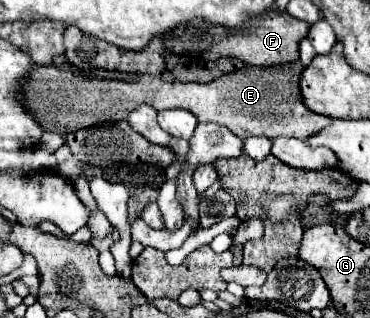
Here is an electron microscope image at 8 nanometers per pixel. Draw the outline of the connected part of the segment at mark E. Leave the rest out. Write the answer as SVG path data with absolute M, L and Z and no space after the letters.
M293 61L293 63L277 65L277 67L251 67L251 65L245 65L239 71L223 75L223 77L211 81L211 83L199 85L199 83L179 83L179 81L165 83L159 77L153 77L153 75L141 75L137 81L85 77L85 75L73 75L71 71L57 69L53 65L41 65L41 67L35 67L25 77L25 83L21 87L21 103L25 103L29 113L37 119L37 123L41 123L41 127L45 127L45 131L53 131L53 133L61 133L61 135L67 135L67 133L73 133L77 129L85 129L85 127L91 127L91 125L97 125L97 123L125 119L129 115L129 111L133 111L135 107L147 103L147 105L155 107L157 111L163 111L163 109L187 109L201 123L213 121L213 123L225 125L241 139L247 139L251 135L269 137L269 139L275 139L275 137L307 139L309 135L319 133L327 123L331 123L331 119L325 117L325 115L317 115L317 113L309 111L303 105L301 93L299 93L301 71L303 71L301 61Z

